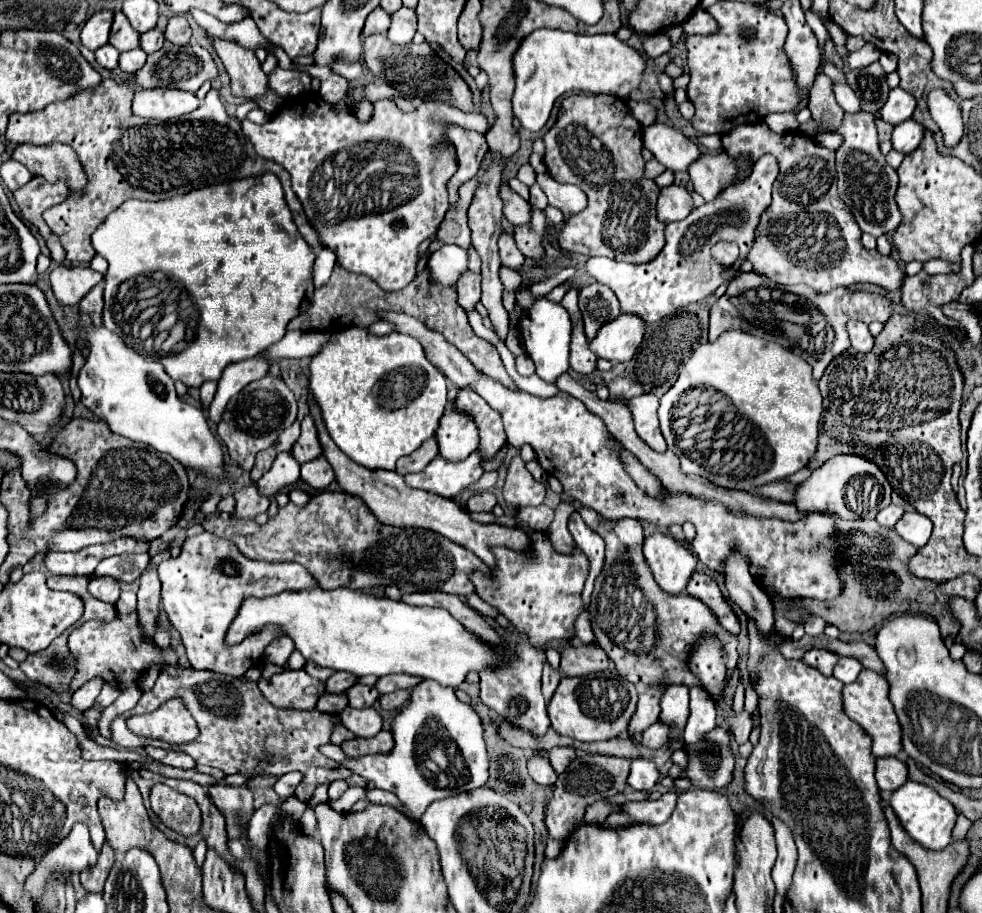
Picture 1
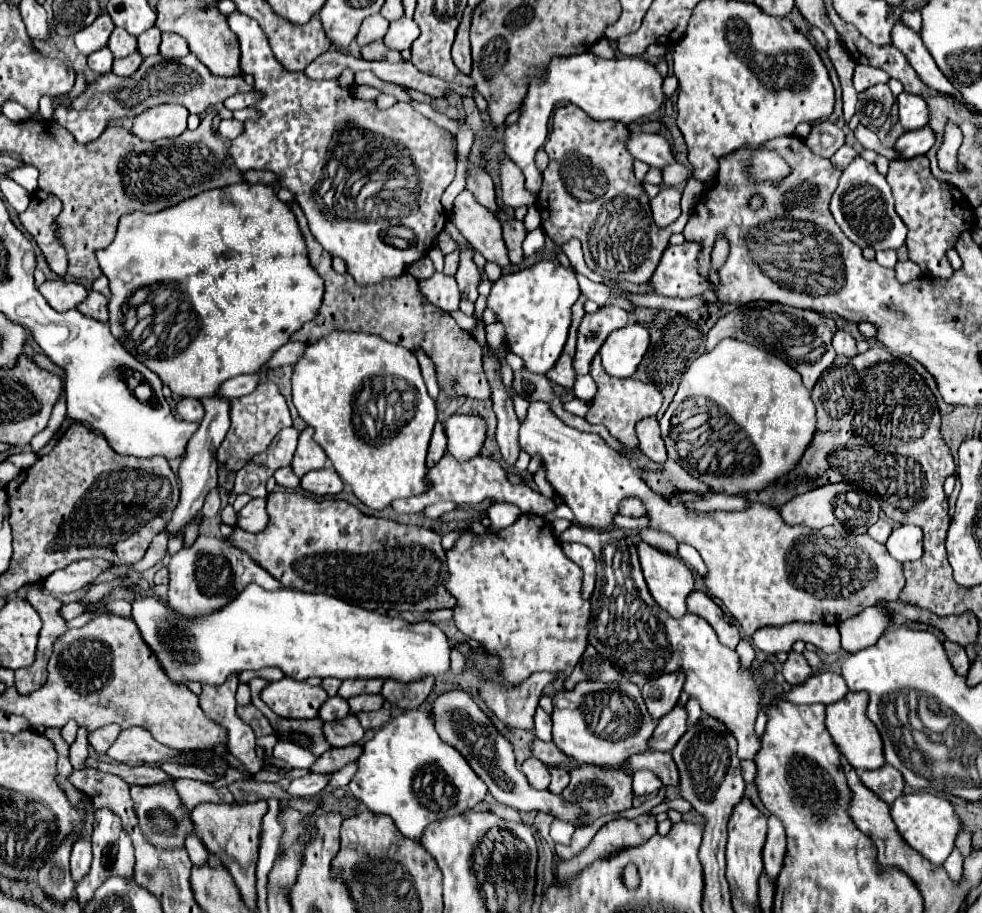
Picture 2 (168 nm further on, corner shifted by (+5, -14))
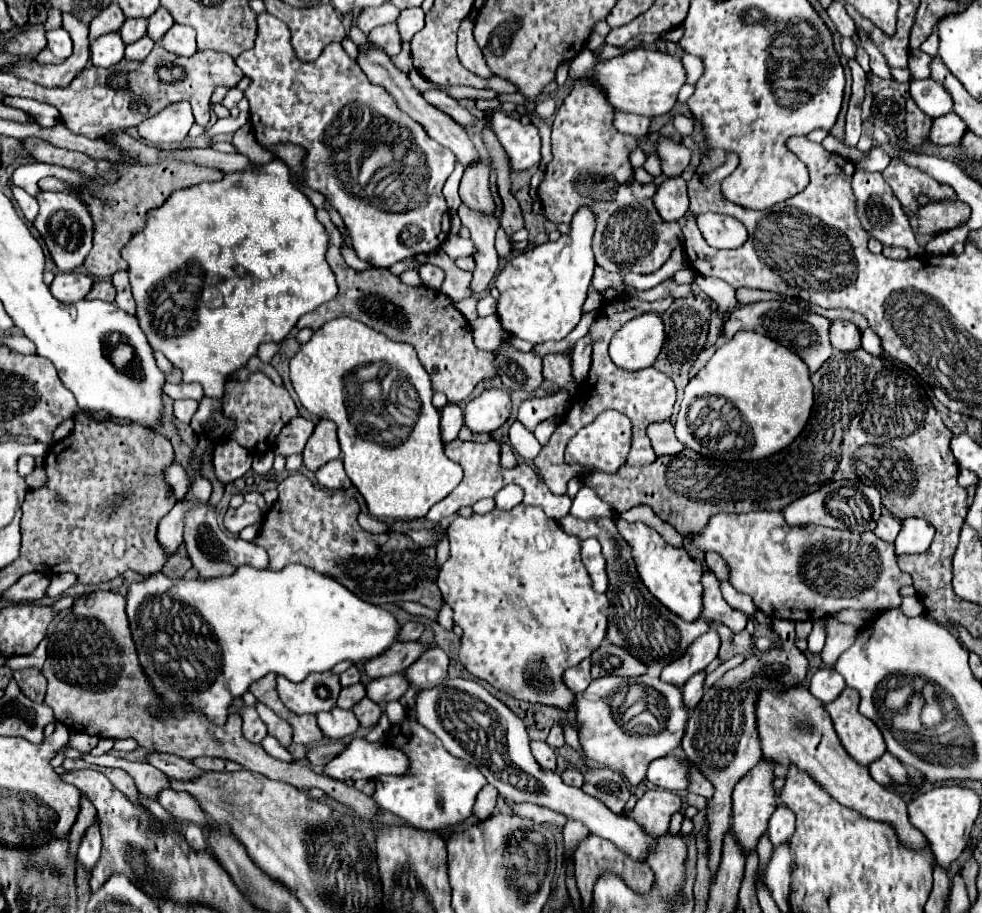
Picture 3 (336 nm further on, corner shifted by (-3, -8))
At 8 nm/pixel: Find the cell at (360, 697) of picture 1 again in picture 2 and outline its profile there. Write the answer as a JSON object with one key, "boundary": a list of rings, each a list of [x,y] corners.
{"boundary":[[[359,694],[349,700],[349,706],[351,706],[351,712],[357,714],[357,712],[379,710],[383,706],[383,702],[385,702],[385,698],[381,694]]]}

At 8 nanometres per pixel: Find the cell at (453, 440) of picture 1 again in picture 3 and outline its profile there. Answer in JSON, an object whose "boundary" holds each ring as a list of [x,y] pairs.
{"boundary":[[[485,390],[481,396],[471,400],[465,406],[465,426],[473,434],[483,434],[483,432],[495,432],[501,428],[509,416],[511,410],[511,400],[509,394],[503,390]]]}

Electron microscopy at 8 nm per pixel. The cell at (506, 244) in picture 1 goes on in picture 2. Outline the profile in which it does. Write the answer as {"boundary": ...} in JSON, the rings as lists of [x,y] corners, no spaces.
{"boundary":[[[461,192],[455,198],[449,222],[477,252],[485,256],[485,260],[509,266],[507,248],[501,238],[501,220],[495,212],[481,206],[471,192]]]}

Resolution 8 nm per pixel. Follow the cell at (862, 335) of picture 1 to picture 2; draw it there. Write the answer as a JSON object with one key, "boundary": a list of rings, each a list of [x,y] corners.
{"boundary":[[[837,330],[833,336],[833,348],[839,356],[855,356],[857,354],[857,346],[855,346],[855,338],[845,332],[845,330]]]}

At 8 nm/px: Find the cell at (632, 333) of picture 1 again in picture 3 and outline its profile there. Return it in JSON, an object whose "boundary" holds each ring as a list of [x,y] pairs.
{"boundary":[[[643,314],[629,320],[611,340],[609,356],[623,370],[643,370],[653,366],[665,342],[663,322],[657,314]]]}

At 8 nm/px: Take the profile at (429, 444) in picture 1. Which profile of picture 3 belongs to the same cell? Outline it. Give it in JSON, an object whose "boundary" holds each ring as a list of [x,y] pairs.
{"boundary":[[[447,404],[441,410],[441,438],[443,438],[443,444],[455,440],[461,426],[463,426],[463,410],[457,404]]]}

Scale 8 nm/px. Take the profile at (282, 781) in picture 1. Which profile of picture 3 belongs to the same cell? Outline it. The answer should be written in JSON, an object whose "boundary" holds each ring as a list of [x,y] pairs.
{"boundary":[[[355,738],[339,756],[325,764],[323,774],[333,780],[355,782],[381,774],[405,774],[407,766],[407,756],[401,750],[391,748],[387,740],[369,744],[365,738]]]}

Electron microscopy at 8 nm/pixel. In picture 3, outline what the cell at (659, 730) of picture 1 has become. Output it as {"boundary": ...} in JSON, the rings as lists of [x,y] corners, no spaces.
{"boundary":[[[699,672],[699,674],[691,676],[687,680],[687,684],[683,686],[683,704],[689,712],[695,708],[695,704],[699,704],[701,696],[703,696],[703,680],[705,680],[705,672]]]}

